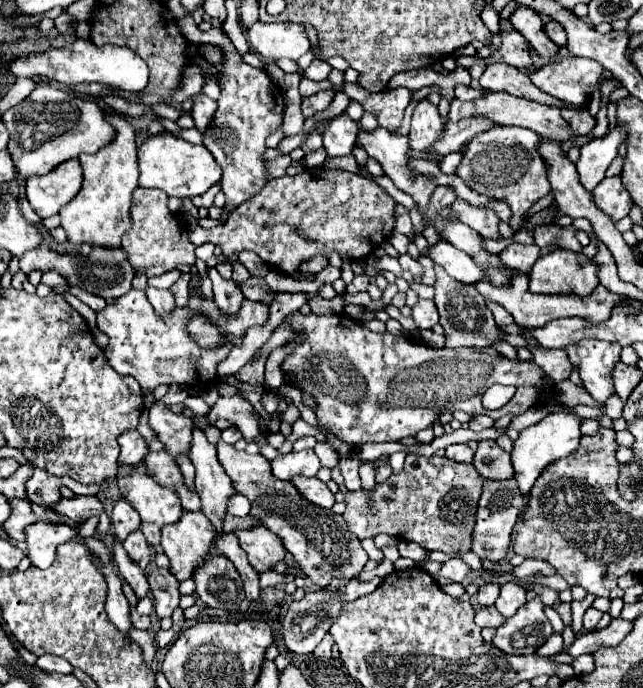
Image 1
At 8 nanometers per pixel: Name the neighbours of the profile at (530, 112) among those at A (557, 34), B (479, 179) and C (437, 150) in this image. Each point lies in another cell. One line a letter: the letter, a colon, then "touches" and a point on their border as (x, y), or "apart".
A: apart
B: touches (533, 130)
C: touches (473, 116)

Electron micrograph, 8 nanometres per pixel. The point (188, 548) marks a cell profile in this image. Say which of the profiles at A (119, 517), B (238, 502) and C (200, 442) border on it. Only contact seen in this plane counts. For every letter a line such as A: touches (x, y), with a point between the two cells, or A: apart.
A: apart
B: apart
C: touches (209, 521)

